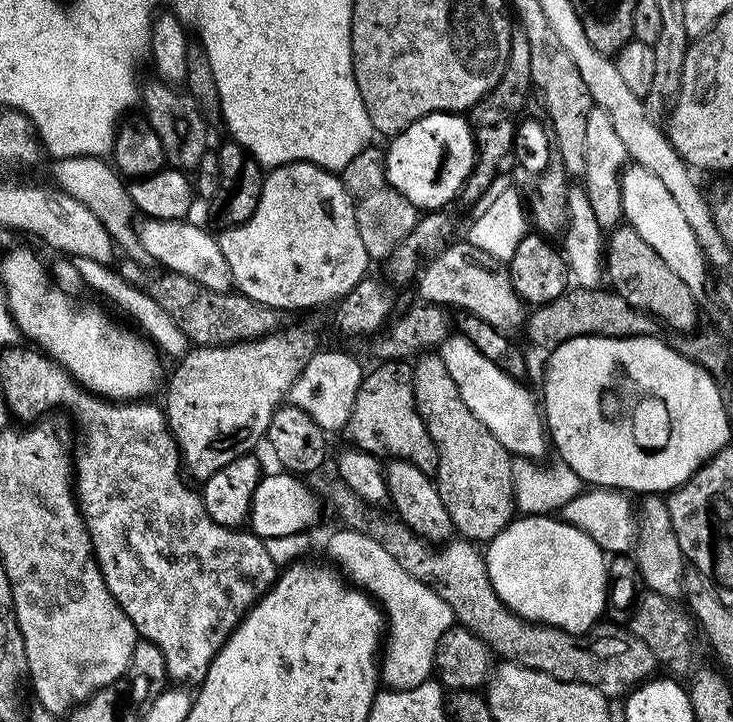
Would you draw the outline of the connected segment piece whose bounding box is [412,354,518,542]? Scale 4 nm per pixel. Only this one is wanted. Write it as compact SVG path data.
M421 354L415 357L412 381L418 414L438 450L434 479L442 506L446 506L446 514L450 514L453 529L465 540L490 541L518 512L512 499L514 457L486 426L482 426L482 422L478 422L474 410L462 402L462 394L458 394L458 386L454 378L450 378L450 370L446 370L446 362L441 356Z

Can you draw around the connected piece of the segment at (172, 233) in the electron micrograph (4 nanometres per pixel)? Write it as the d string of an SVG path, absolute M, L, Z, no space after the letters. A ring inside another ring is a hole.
M149 220L138 228L138 239L146 257L153 256L161 269L177 272L215 292L227 292L232 288L230 266L222 258L220 243L215 235L211 236L204 228L188 224L184 220Z

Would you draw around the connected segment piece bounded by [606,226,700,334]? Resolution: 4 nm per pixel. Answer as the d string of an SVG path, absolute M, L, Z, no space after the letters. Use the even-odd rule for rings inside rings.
M617 226L611 229L610 235L606 240L606 280L611 291L616 292L622 298L626 298L626 302L630 302L630 306L634 306L638 310L642 310L647 316L652 317L653 321L665 324L668 328L673 328L679 334L691 334L697 331L700 320L700 312L696 309L697 293L690 290L690 286L686 286L686 282L682 282L682 278L678 278L678 274L674 274L674 270L670 270L670 266L666 266L666 261L649 246L648 243L642 242L640 235L632 228L627 226Z

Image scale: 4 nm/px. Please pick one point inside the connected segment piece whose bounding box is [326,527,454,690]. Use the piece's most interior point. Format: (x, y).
(416, 616)

